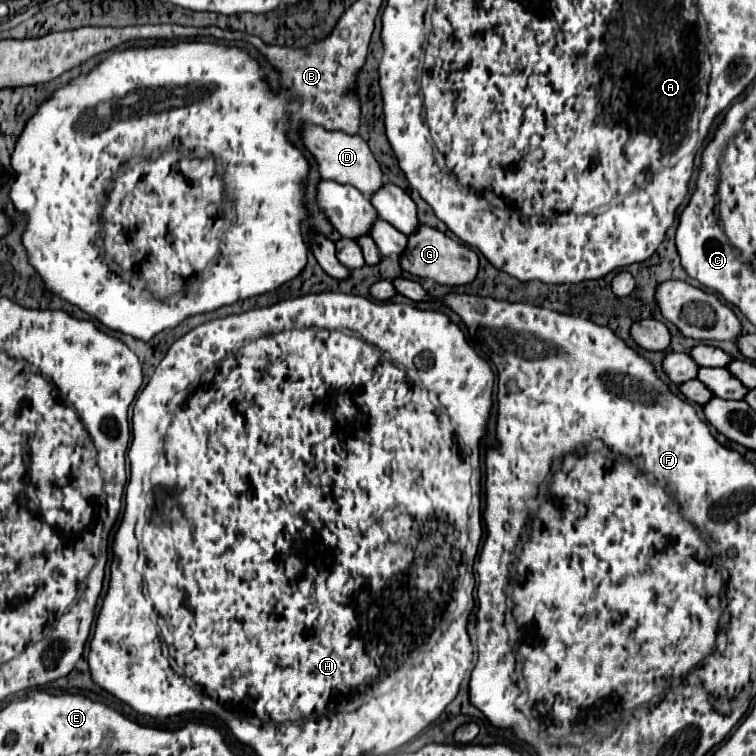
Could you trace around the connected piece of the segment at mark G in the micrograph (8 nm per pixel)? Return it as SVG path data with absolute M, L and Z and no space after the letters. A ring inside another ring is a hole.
M419 225L417 231L413 235L409 235L407 249L405 249L405 253L399 255L399 265L403 271L407 271L419 279L433 279L435 283L457 287L457 285L471 283L475 279L477 269L479 269L479 259L477 259L475 251L471 251L467 245L453 241L451 237L447 237L445 233L441 233L433 227Z

